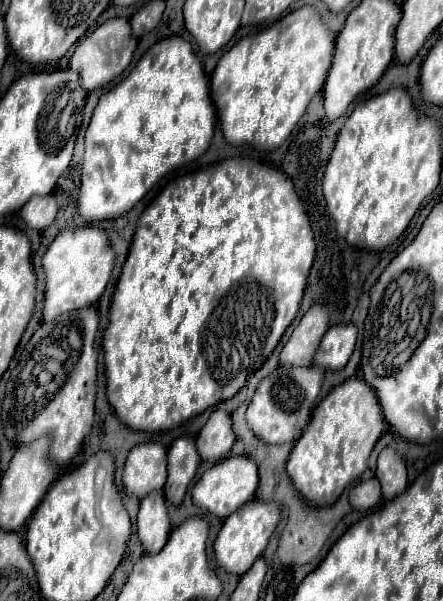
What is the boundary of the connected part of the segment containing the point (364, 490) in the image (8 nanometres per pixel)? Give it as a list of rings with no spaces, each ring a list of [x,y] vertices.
[[[377,478],[363,480],[363,482],[355,484],[349,492],[349,502],[357,510],[369,510],[379,500],[381,500],[381,486],[379,486]]]

